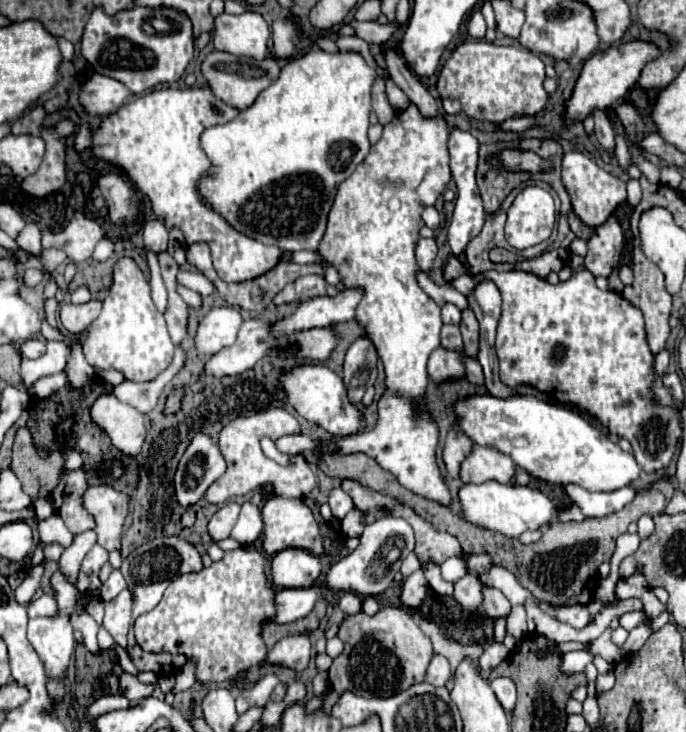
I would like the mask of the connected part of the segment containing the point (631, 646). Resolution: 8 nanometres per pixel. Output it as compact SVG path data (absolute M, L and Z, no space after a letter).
M647 624L633 628L633 630L629 632L629 638L627 638L627 642L623 644L623 650L625 650L627 654L631 654L631 652L637 652L637 650L639 650L639 648L641 648L641 646L647 642L649 634L651 634L651 630L649 630L649 626L647 626Z

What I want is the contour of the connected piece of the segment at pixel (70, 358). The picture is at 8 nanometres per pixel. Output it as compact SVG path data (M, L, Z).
M73 340L69 344L69 352L67 352L67 384L75 390L81 390L83 386L87 386L87 382L91 382L91 378L95 376L95 370L89 366L89 362L83 356L83 348L77 340Z

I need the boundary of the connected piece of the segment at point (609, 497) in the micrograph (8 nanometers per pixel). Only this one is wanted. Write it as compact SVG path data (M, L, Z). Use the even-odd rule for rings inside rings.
M575 484L565 486L565 492L573 500L573 504L577 504L581 508L581 512L587 518L613 514L613 512L621 510L623 506L627 506L637 494L637 490L633 486L625 486L615 492L589 492Z

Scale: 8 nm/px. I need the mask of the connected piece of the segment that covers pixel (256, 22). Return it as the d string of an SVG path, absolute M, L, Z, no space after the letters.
M247 10L237 16L223 12L215 18L213 44L217 50L263 60L269 56L269 36L271 30L259 12Z

